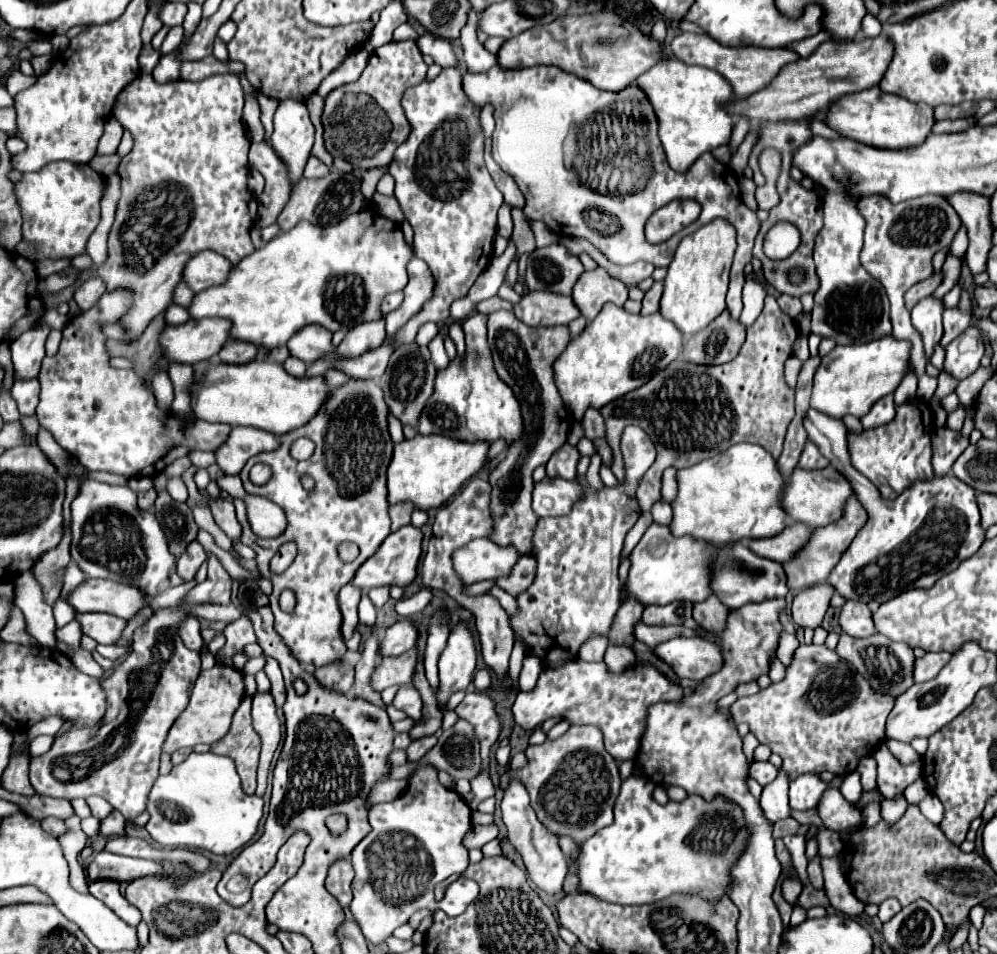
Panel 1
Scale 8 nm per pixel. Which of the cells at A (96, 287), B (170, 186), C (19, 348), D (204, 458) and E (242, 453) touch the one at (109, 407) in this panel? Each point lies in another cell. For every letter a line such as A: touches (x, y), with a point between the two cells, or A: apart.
A: touches (96, 303)
B: touches (133, 299)
C: touches (41, 366)
D: touches (200, 450)
E: touches (225, 440)

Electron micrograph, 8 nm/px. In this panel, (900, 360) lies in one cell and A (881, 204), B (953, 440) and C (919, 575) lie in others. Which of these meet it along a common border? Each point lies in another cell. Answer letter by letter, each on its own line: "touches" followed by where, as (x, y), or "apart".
A: touches (911, 348)
B: apart
C: touches (824, 413)

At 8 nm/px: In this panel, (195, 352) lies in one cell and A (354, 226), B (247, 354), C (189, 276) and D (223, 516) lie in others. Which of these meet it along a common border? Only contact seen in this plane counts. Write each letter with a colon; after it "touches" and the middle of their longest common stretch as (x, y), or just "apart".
A: touches (217, 317)
B: touches (222, 347)
C: apart
D: apart

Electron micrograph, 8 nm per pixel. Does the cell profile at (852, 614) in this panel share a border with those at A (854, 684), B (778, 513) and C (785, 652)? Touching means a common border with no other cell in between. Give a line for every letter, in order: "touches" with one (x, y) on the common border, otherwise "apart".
A: apart
B: apart
C: apart

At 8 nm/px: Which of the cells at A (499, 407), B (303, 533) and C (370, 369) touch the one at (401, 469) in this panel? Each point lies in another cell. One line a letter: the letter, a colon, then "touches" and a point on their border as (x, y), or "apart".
A: touches (454, 438)
B: touches (386, 477)
C: apart

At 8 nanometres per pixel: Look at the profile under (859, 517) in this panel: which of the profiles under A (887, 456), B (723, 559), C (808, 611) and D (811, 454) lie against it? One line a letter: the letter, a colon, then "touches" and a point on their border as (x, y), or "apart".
A: apart
B: touches (786, 576)
C: touches (812, 585)
D: apart

